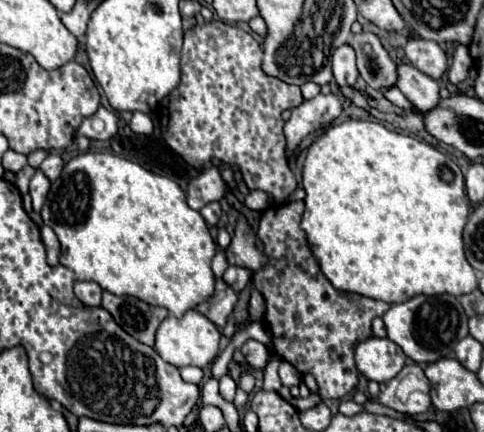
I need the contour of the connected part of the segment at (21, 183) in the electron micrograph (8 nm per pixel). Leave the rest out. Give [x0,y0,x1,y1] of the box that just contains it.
[16,164,34,194]

